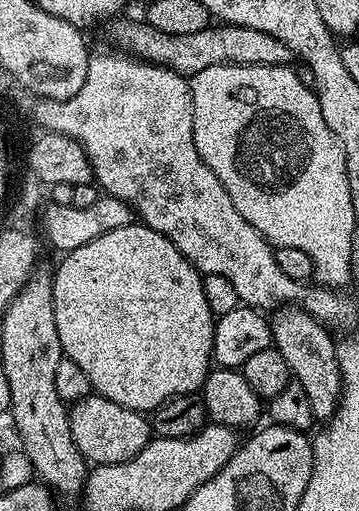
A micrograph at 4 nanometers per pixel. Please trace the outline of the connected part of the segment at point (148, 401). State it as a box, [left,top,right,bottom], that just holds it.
[51,222,217,414]

